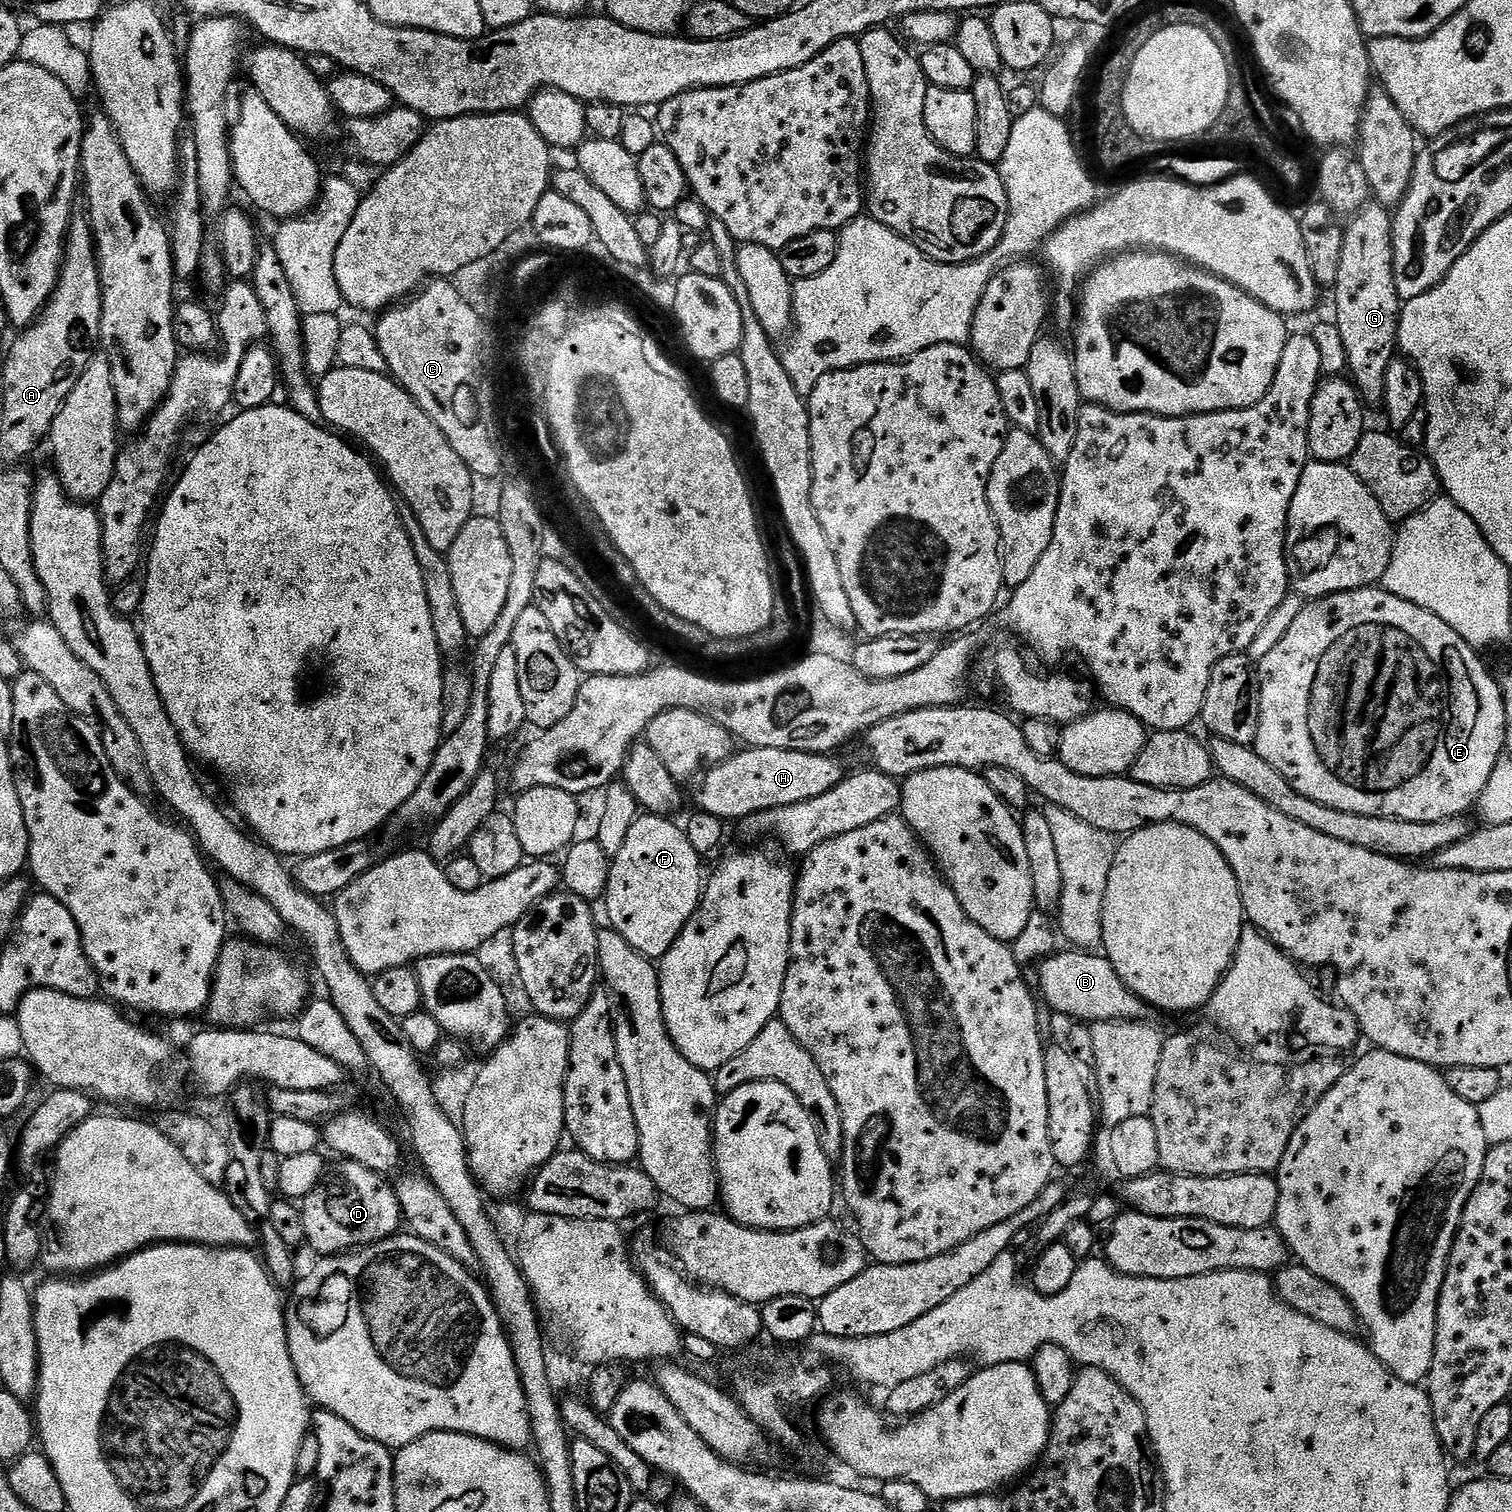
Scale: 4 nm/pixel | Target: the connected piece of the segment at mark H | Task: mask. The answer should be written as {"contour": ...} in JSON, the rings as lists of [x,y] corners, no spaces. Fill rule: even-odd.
{"contour":[[[745,747],[740,751],[703,773],[700,789],[696,792],[696,804],[700,807],[697,809],[703,815],[716,816],[725,822],[743,822],[759,812],[819,798],[821,794],[826,794],[826,790],[834,790],[834,786],[843,782],[846,775],[846,769],[832,754],[781,748]]]}

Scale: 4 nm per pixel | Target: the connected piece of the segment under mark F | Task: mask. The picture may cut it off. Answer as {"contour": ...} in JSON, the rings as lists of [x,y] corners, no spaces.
{"contour":[[[640,814],[630,826],[622,848],[611,861],[608,870],[608,891],[602,897],[602,905],[608,911],[611,931],[622,934],[626,942],[638,954],[649,958],[662,958],[674,946],[690,918],[700,907],[700,897],[706,887],[706,876],[700,873],[702,857],[686,838],[683,827],[671,824],[671,819],[651,814]]]}

